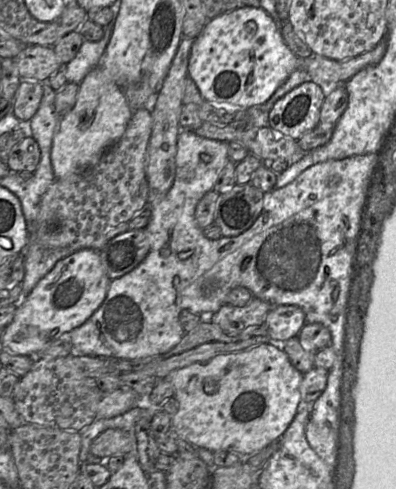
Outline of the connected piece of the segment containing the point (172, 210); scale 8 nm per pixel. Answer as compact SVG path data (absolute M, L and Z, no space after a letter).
M181 129L177 139L177 153L175 158L176 172L173 185L168 193L157 204L150 206L151 217L147 226L144 228L150 241L150 250L143 261L139 263L139 265L137 265L134 269L119 278L111 280L106 297L99 308L82 325L74 328L69 332L72 341L72 354L96 357L115 357L126 360L143 359L164 354L174 348L181 341L185 334L185 331L183 330L179 321L179 314L182 310L186 309L197 315L203 312L215 313L224 304L224 300L229 291L235 287L241 286L247 288L253 297L266 301L272 305L298 306L305 313L306 324L321 323L327 327L331 333L331 347L335 353L334 364L328 371L327 384L323 393L311 404L310 418L306 426L305 436L310 447L330 467L333 473L336 450L336 434L338 428L338 390L343 354L343 326L345 307L350 286L351 264L360 227L361 211L365 202L368 183L373 169L377 163L379 152L356 155L339 160L328 160L309 167L286 186L279 189L272 189L271 191L264 193L262 211L256 221L246 231L238 236L222 236L217 240L211 240L205 237L203 230L196 222L195 209L197 203L204 196L204 194L213 189L221 171L225 167L226 163L230 160L228 156L228 143L229 142L208 139L197 135L194 131Z

